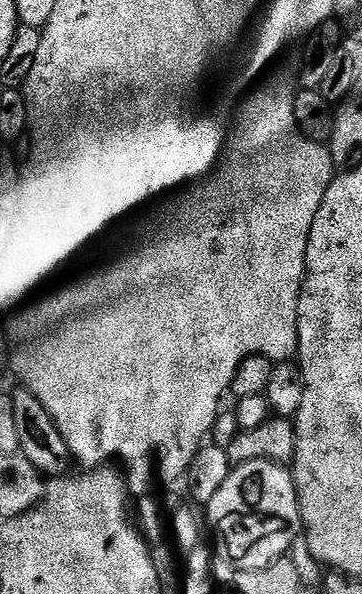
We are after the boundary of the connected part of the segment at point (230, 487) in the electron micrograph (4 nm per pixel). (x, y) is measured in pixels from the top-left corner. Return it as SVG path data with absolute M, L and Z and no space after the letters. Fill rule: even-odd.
M247 461L241 465L236 465L235 468L229 472L226 483L222 483L222 487L220 487L214 495L214 499L207 502L206 509L208 509L208 513L206 512L206 517L210 522L211 528L212 525L214 528L216 528L216 533L218 536L220 536L221 543L224 544L225 550L223 549L223 552L233 565L242 569L269 569L273 563L287 558L289 554L291 554L288 552L291 551L292 544L294 544L299 537L301 540L302 534L305 532L304 515L302 513L302 507L300 506L300 493L296 490L296 478L293 470L289 468L287 464L278 461Z

